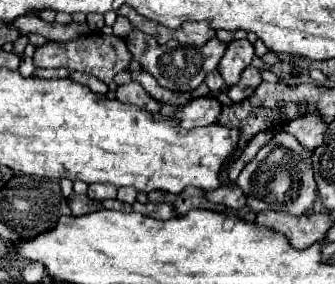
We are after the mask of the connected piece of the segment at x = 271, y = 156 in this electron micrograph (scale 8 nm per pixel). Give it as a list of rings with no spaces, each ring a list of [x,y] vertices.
[[[276,132],[274,138],[244,166],[236,184],[244,190],[248,206],[254,212],[280,210],[288,214],[308,214],[316,200],[316,182],[312,172],[312,152],[302,148],[300,142],[288,132]]]

